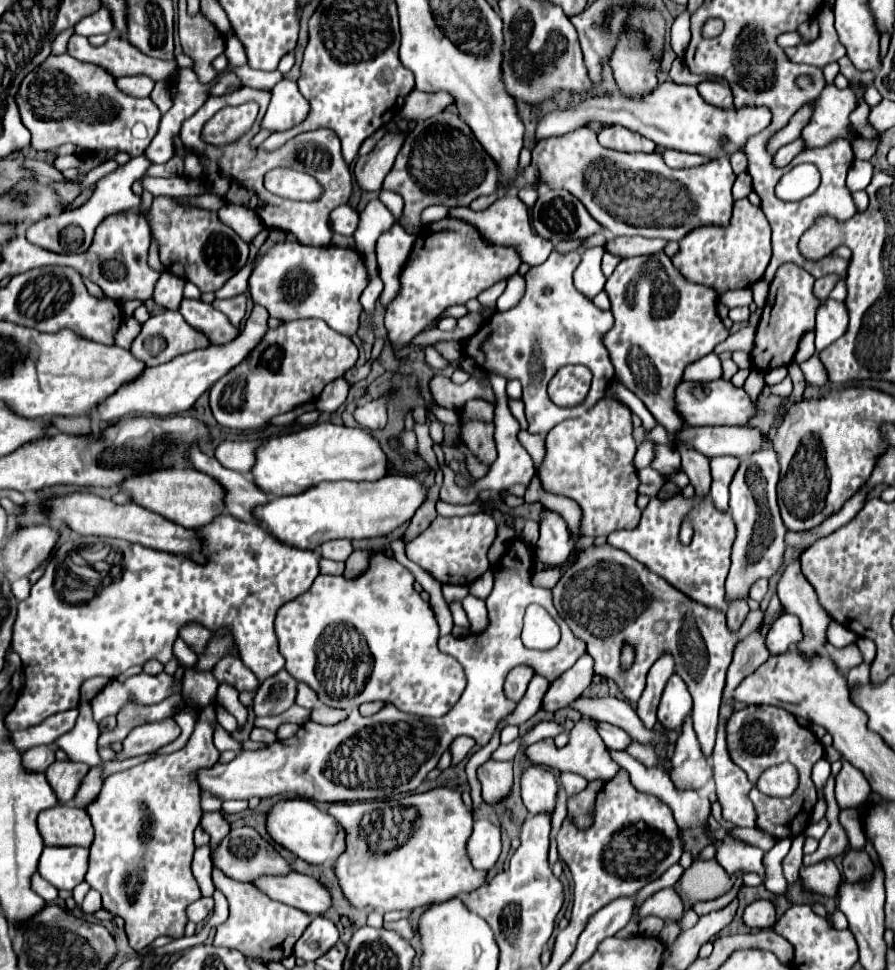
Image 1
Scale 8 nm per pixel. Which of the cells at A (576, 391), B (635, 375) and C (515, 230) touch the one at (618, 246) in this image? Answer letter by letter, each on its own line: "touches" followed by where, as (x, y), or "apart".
A: apart
B: touches (642, 255)
C: apart

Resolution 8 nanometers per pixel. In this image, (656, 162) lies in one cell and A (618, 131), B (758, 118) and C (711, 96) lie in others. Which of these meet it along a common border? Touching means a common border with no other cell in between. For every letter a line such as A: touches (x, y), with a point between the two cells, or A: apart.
A: touches (621, 150)
B: touches (562, 134)
C: apart

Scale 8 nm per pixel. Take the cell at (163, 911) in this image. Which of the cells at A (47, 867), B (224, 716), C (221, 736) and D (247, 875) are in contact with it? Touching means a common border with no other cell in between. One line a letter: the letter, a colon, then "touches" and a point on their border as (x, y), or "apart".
A: touches (87, 864)
B: touches (214, 712)
C: touches (212, 737)
D: apart

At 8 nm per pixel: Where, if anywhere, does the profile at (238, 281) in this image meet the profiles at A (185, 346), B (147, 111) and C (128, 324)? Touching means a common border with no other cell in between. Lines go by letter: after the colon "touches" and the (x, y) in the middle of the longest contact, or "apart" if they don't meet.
A: apart
B: apart
C: apart

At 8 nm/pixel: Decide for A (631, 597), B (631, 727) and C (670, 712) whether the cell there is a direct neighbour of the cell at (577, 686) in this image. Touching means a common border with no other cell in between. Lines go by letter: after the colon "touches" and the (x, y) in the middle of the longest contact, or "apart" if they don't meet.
A: touches (593, 662)
B: touches (574, 699)
C: apart

